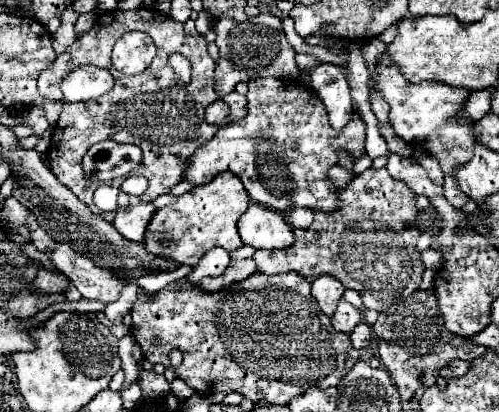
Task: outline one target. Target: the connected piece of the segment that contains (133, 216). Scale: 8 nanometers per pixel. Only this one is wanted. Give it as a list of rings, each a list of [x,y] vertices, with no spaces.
[[[139,202],[135,206],[119,208],[117,216],[113,220],[113,226],[127,240],[143,242],[145,230],[147,230],[147,226],[149,226],[149,222],[151,222],[155,212],[157,212],[157,208],[153,204],[149,204],[149,202]]]

